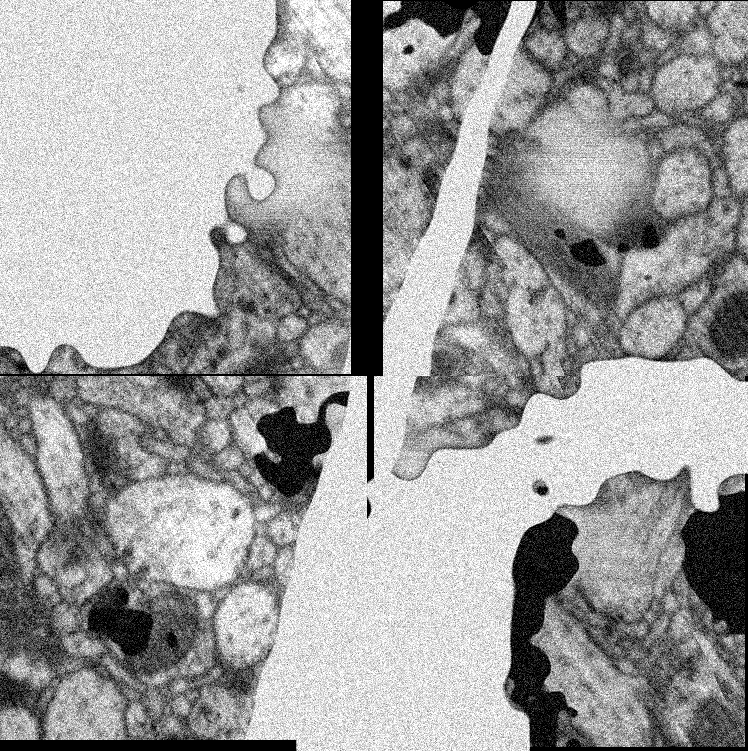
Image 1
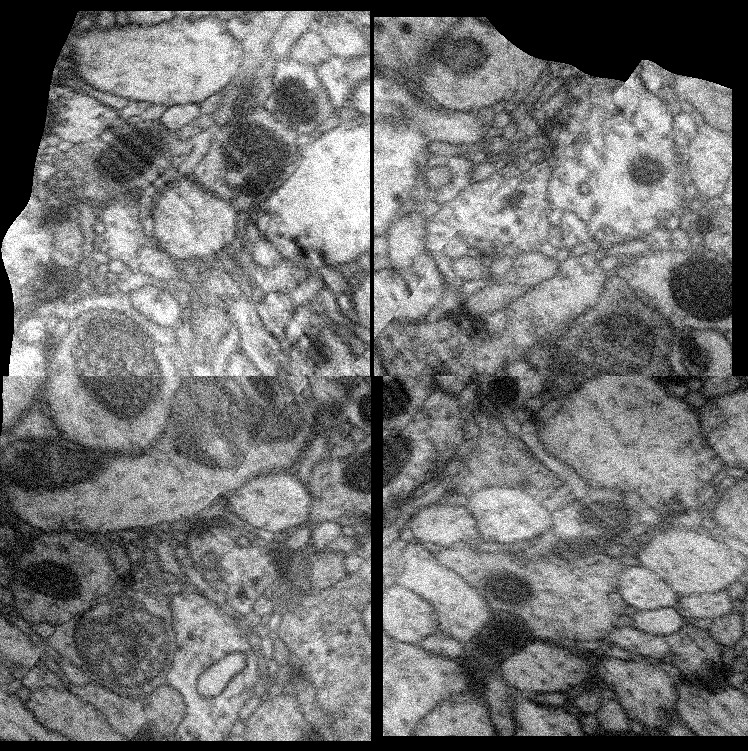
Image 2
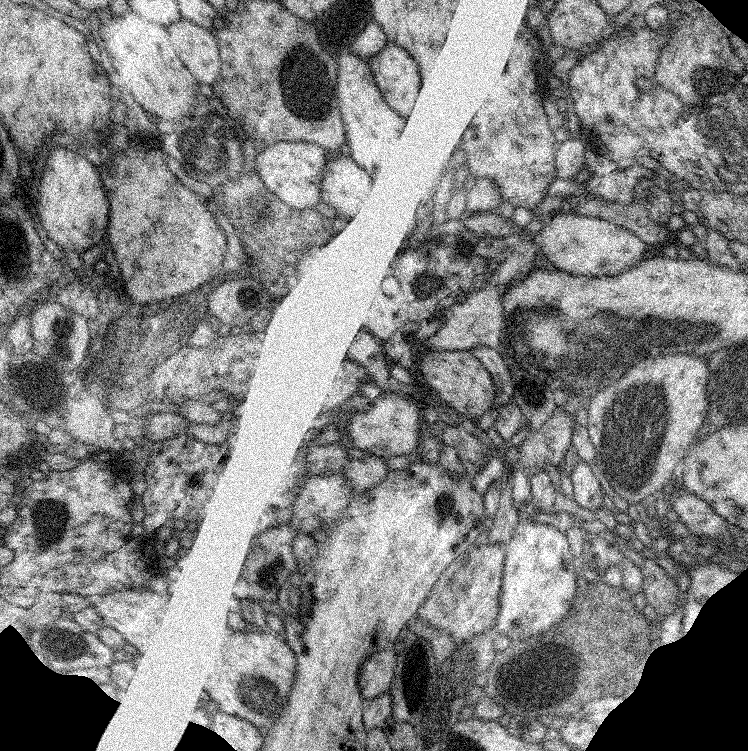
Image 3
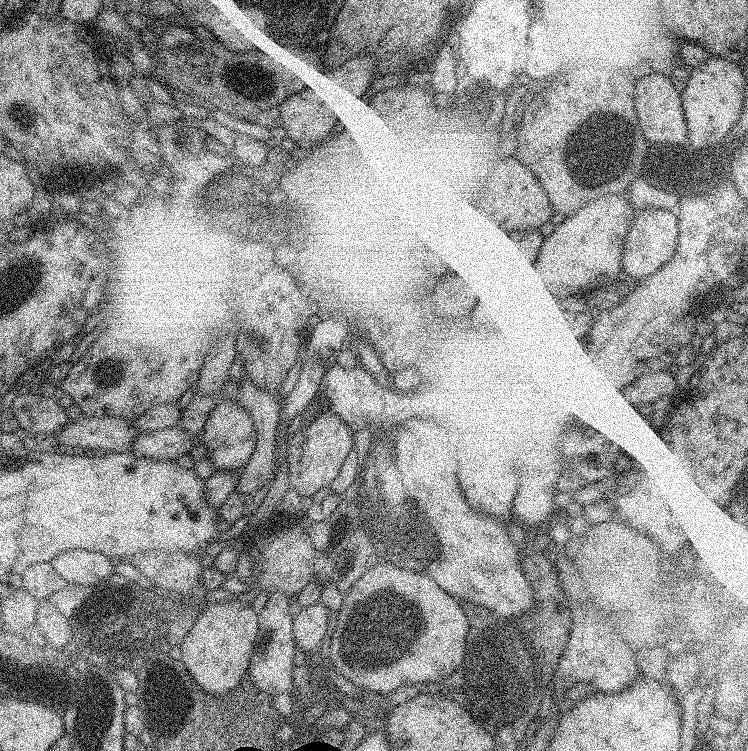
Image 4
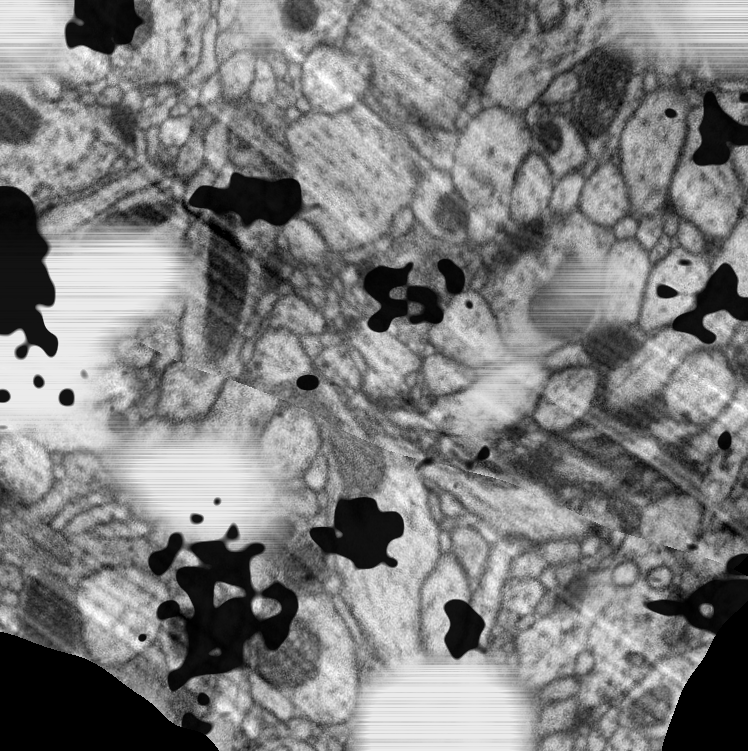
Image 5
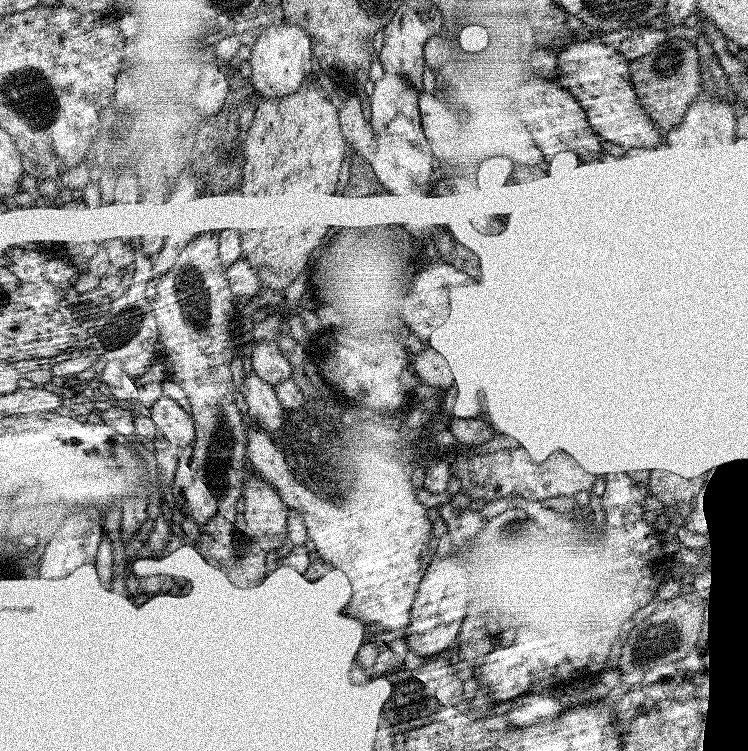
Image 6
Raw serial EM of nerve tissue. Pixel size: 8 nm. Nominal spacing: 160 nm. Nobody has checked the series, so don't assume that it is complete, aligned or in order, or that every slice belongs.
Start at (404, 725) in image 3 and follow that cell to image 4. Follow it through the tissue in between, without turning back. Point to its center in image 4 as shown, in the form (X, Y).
(52, 624)

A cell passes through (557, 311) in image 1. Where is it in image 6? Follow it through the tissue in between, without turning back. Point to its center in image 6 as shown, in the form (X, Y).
(439, 366)

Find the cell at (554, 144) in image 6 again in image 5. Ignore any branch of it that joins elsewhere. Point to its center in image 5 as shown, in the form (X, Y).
(651, 143)

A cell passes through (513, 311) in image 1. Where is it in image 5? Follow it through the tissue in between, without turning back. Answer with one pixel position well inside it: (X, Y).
(467, 334)

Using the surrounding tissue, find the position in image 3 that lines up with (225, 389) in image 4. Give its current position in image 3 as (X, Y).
(343, 429)

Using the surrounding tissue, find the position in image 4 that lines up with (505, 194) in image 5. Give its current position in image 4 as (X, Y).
(519, 63)

